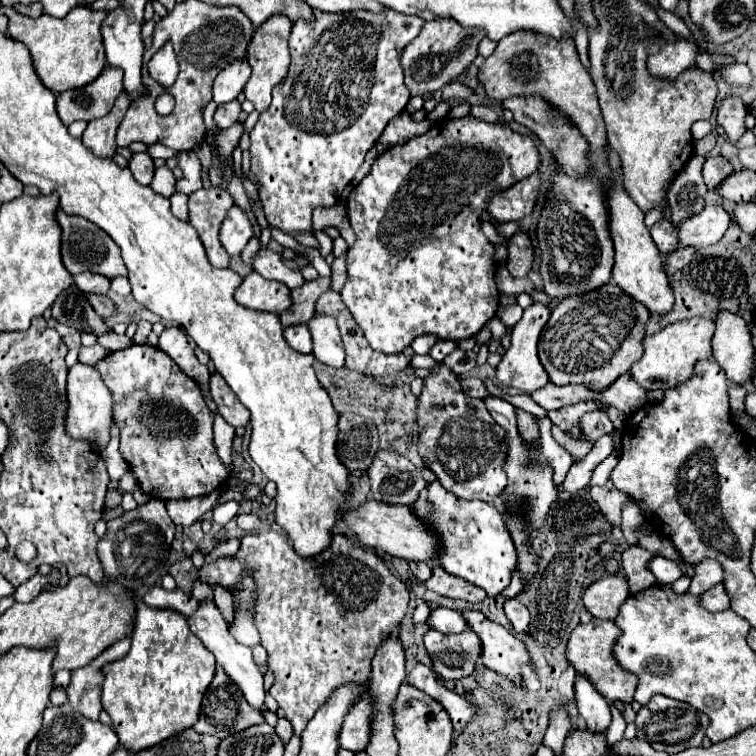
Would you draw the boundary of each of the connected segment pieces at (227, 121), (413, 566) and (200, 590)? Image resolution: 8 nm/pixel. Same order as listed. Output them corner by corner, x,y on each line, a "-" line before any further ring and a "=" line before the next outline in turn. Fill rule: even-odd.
230,102
230,104
222,104
216,108
214,112
214,122
218,128
228,128
232,126
236,120
238,120
238,114
240,114
240,102
=
410,562
410,570
412,570
412,574
414,574
420,582
426,582
428,576
432,574
430,564
426,564
426,562
=
196,580
196,582
194,582
192,595
199,601
212,601
214,597
212,588
210,588
208,584
202,582
201,580

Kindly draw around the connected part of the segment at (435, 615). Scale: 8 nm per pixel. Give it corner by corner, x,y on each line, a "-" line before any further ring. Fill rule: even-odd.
442,606
430,612
426,624
428,624
432,630
438,630
438,632
442,632
442,634
468,630
468,624
466,624
466,620
460,616
460,612
450,610
450,608
442,608

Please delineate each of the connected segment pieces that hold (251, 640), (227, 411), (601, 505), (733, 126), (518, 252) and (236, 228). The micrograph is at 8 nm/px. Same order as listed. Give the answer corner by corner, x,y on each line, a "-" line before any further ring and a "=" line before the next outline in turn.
242,604
244,610
236,612
234,624
230,626
230,632
232,632
232,636
234,636
240,644
244,644
244,646
254,646
254,644
260,642
260,636
258,636
258,630
254,628
254,624
252,624
250,612
246,610
248,606
250,606
250,604
=
218,372
210,374
208,380
208,388
210,388
210,396
218,406
220,416
234,428
238,426
246,426
250,420
250,412
240,404
240,400
236,398
236,394
230,390
230,386
222,380
222,376
=
610,480
604,486
592,486
590,496
598,504
598,510
602,512
602,516
606,516
606,520
610,520
610,524
620,526
622,510
630,502
630,498
624,492
620,492
618,488
614,488
614,484
=
728,96
722,100
718,108
718,124
724,128
728,142
736,144
746,132
746,126
744,126
746,114
748,114
748,108
742,104
740,98
=
516,232
508,240
508,262
506,262
508,272
516,278
524,278
530,272
532,260
534,260
534,250
526,232
=
232,206
220,226
220,244
226,246
226,252
230,256
238,256
250,238
252,226
248,216
238,206

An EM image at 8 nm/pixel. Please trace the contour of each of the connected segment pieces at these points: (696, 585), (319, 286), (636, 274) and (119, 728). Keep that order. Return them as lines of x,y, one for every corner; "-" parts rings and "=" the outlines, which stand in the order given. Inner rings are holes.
702,560
694,566
694,578
692,578
692,584
690,584
688,592
698,596
698,594
710,590
720,580
722,580
720,564
716,560
=
316,278
312,282
304,282
304,286
300,288
294,288
290,292
292,306
278,316
282,328
294,324
306,324
316,314
316,300
328,290
328,286
330,286
330,278
=
614,184
608,194
608,210
610,210
610,234
614,240
616,248
616,264
612,268
612,278
614,282
632,298
638,300
640,304
646,304
650,314
666,314
670,312
674,304
674,292
670,288
670,280
664,272
664,264
660,258
660,252
656,244
652,242
650,230
644,226
644,212
632,202
632,198
626,194
622,184
=
138,602
130,652
104,668
102,708
110,714
120,744
140,752
184,728
192,728
214,672
214,654
190,632
186,616
170,608
152,608

